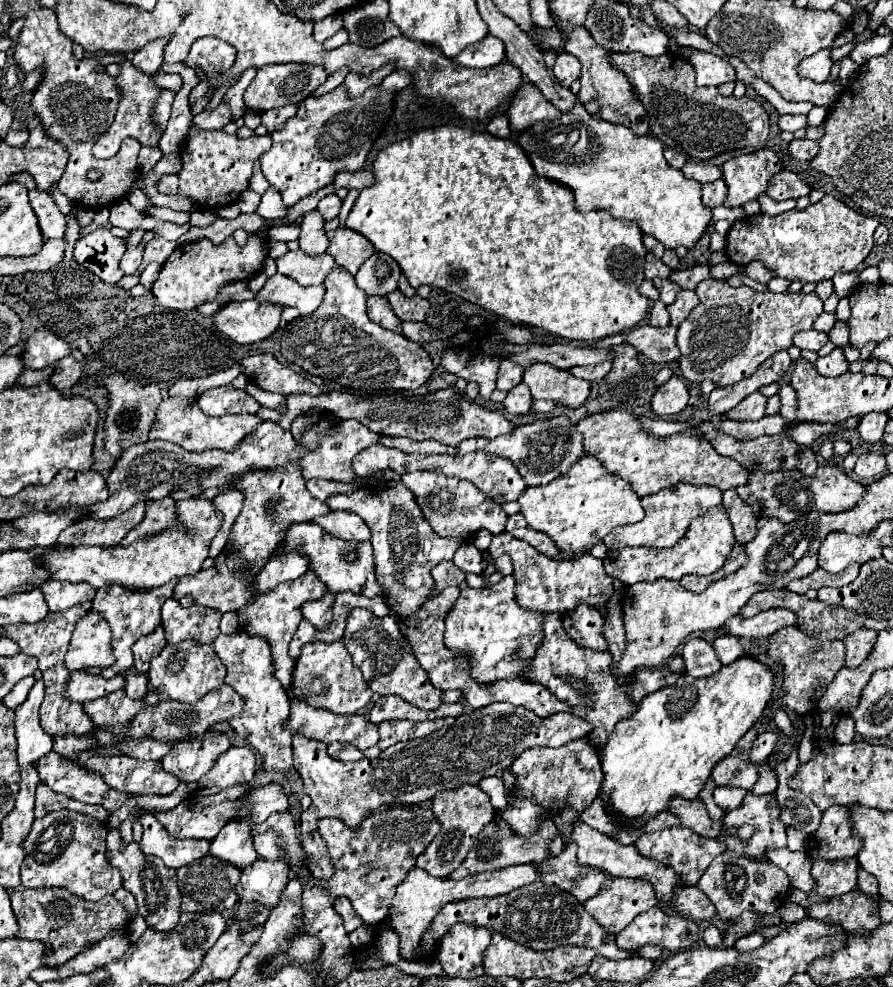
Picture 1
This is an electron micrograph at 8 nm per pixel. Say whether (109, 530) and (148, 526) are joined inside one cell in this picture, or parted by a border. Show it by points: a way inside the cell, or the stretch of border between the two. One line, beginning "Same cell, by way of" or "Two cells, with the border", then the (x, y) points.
Two cells, with the border (120, 545), (122, 539), (133, 528), (136, 528), (140, 521), (143, 521), (146, 514), (146, 503)

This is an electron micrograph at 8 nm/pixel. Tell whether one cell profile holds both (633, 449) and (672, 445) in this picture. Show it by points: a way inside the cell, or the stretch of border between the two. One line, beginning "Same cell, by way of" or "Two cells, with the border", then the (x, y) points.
Same cell, by way of (652, 447)

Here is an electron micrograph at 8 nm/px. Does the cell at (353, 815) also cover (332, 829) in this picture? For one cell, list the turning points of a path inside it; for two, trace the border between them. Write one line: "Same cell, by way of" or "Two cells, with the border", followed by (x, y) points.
Two cells, with the border (326, 848), (318, 831), (320, 819), (336, 818), (346, 823), (350, 829), (359, 829), (363, 820), (373, 812)

